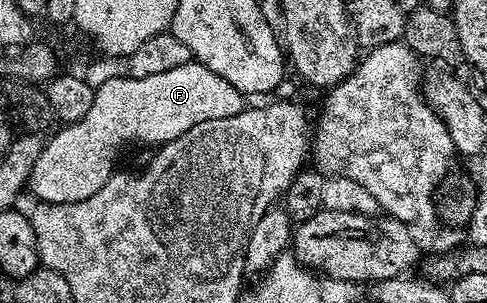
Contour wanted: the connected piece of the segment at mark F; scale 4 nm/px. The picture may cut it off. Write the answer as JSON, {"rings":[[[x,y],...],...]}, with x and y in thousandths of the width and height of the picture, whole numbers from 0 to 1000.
{"rings":[[[405,205],[361,218],[361,231],[343,231],[337,244],[312,244],[312,257],[271,257],[265,244],[230,257],[230,271],[214,271],[214,284],[193,297],[189,363],[181,363],[172,389],[121,419],[101,452],[105,462],[88,472],[82,521],[74,521],[74,548],[62,578],[60,630],[70,630],[72,663],[90,673],[164,667],[172,653],[189,653],[189,640],[197,640],[197,627],[205,627],[214,601],[234,578],[234,538],[265,475],[331,482],[370,455],[370,442],[394,429],[394,416],[411,403],[427,403],[435,389],[476,389],[476,376],[493,376],[499,353],[497,304],[485,297],[476,271],[460,271],[460,257],[435,244],[435,231]]]}

